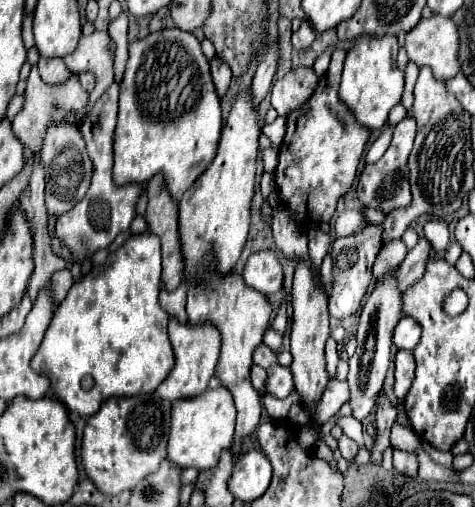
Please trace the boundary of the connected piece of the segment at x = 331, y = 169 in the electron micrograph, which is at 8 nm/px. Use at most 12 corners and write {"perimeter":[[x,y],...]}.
{"perimeter":[[344,50],[290,112],[274,178],[298,220],[330,220],[370,130],[338,96]]}

